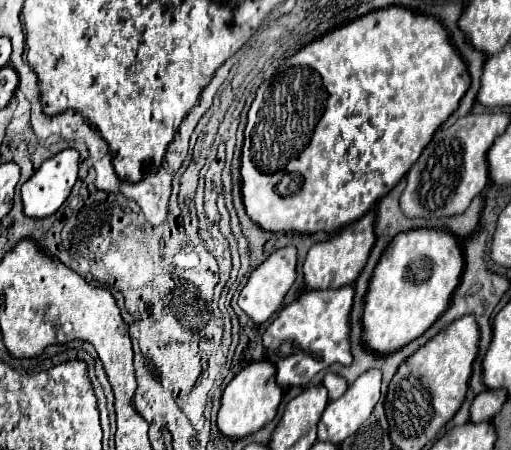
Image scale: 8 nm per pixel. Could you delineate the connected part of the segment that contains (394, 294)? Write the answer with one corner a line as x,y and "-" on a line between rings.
431,228
399,232
381,254
369,280
361,334
365,348
391,354
419,338
447,310
461,272
463,254
451,232

